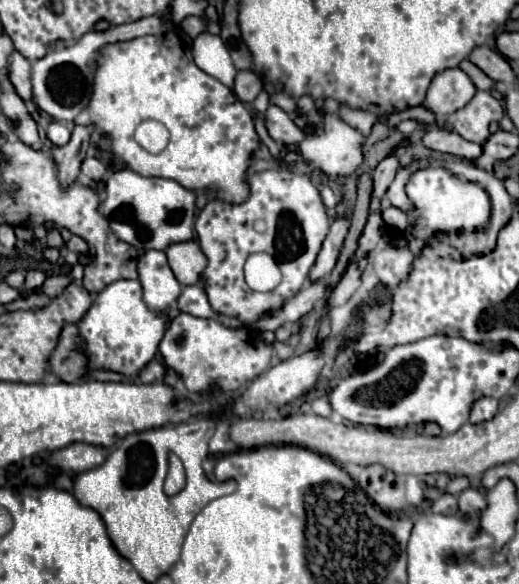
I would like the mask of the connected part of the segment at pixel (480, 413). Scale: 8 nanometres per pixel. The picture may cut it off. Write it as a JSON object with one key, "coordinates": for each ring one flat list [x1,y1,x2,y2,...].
{"coordinates":[[480,399,478,403,474,403,472,407,472,415,470,415,470,423,482,423,482,421,490,421,500,409,500,401,498,399]]}

